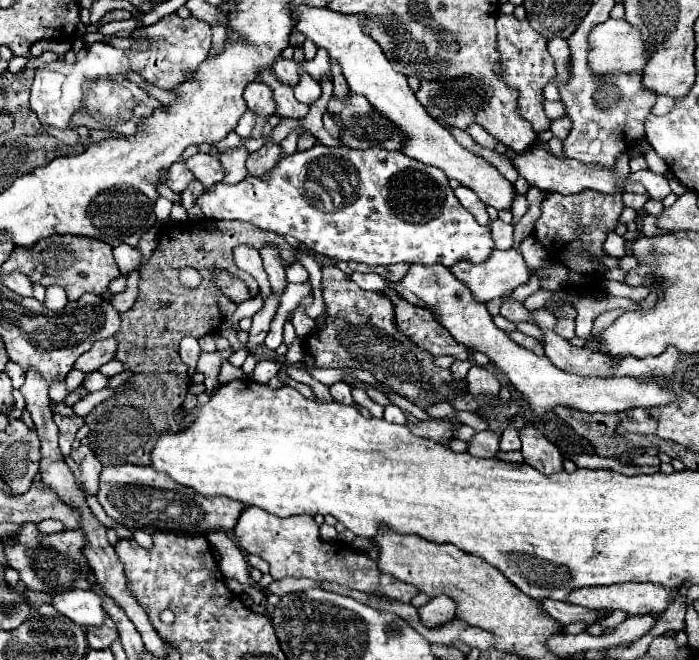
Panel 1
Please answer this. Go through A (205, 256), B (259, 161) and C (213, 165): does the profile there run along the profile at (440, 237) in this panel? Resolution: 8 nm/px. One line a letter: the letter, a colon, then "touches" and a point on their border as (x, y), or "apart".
A: touches (248, 223)
B: touches (254, 176)
C: touches (214, 184)

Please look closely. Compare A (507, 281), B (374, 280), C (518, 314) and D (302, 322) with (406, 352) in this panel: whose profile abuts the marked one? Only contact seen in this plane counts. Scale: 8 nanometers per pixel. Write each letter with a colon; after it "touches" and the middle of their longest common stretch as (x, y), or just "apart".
A: apart
B: touches (360, 286)
C: apart
D: touches (311, 333)

